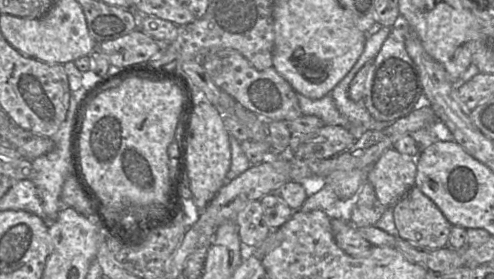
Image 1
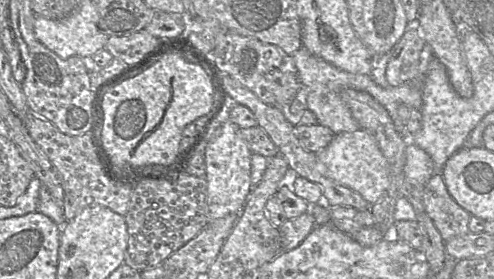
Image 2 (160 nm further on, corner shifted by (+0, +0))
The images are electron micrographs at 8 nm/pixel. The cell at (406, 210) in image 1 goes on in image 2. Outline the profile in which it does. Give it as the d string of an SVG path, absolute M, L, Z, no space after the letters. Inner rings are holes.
M440 173L432 176L424 185L423 204L445 242L469 233L472 215L452 198Z

